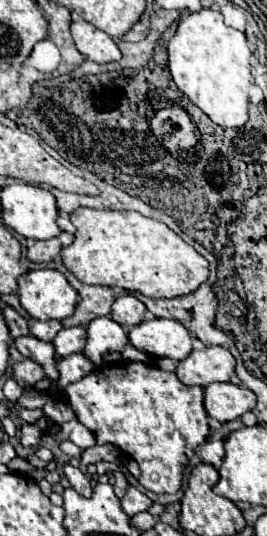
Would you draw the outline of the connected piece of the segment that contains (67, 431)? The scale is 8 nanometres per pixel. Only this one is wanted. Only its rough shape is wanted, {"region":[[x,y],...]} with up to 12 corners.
{"region":[[78,420],[54,434],[56,442],[70,440],[82,450],[96,444],[96,436]]}

